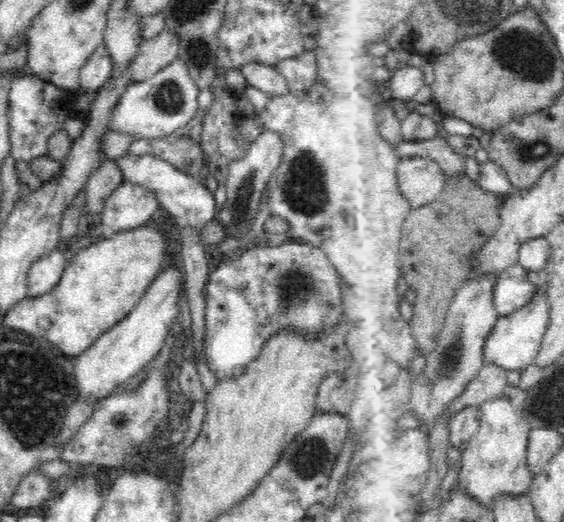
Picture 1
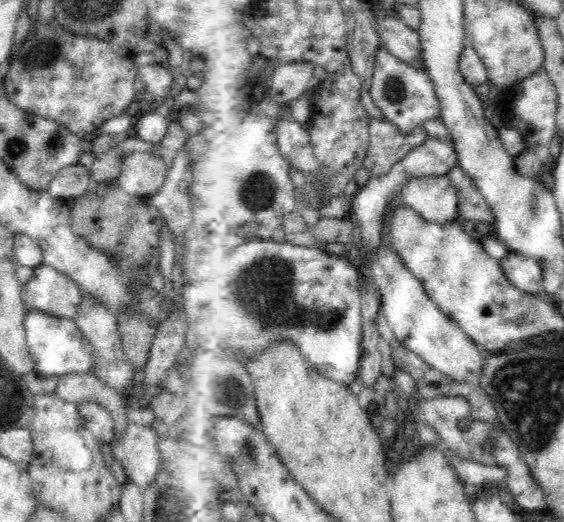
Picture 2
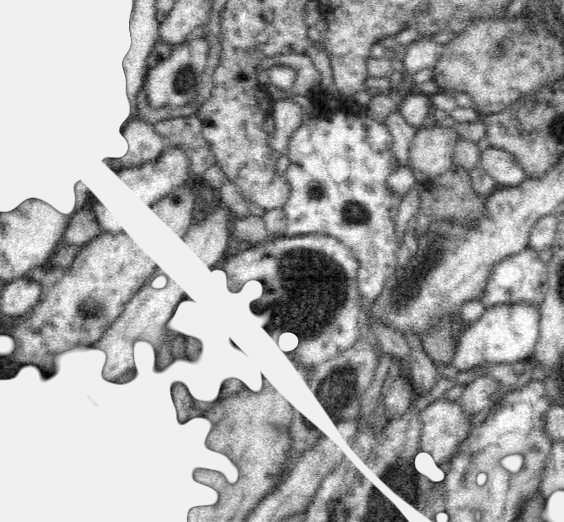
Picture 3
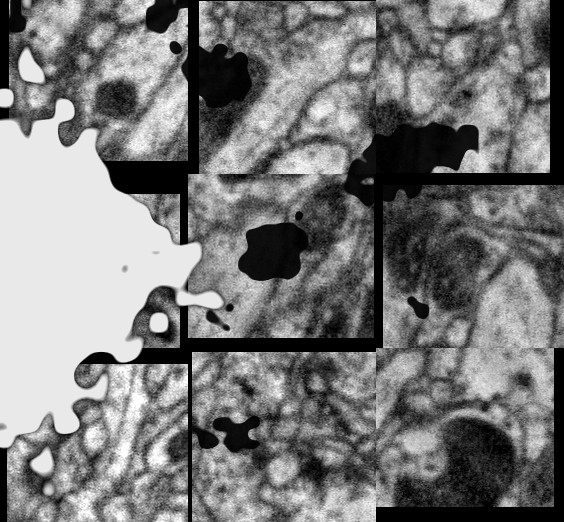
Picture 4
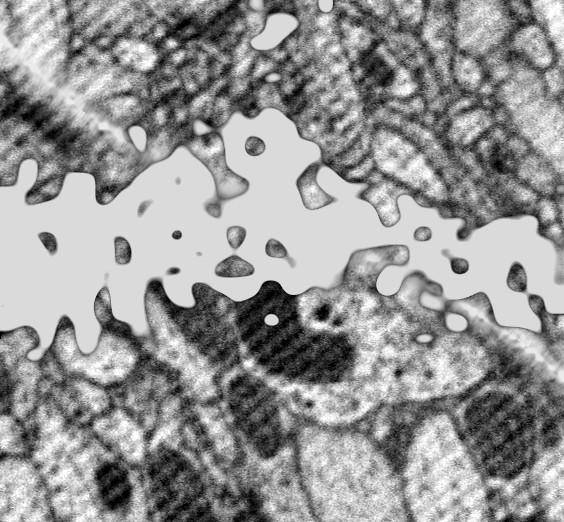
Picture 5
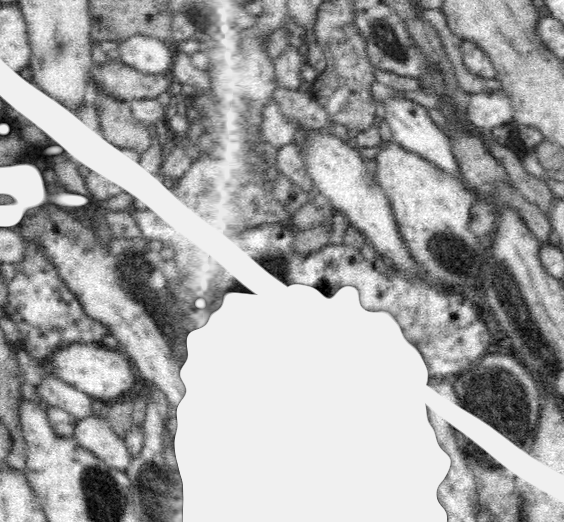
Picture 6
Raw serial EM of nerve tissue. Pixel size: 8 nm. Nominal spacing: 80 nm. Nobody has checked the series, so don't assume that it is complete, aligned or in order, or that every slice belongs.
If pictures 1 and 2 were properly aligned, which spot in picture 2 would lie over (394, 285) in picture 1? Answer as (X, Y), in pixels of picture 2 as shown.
(168, 286)

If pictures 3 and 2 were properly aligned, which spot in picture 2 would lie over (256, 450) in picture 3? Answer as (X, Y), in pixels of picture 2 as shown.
(300, 435)

